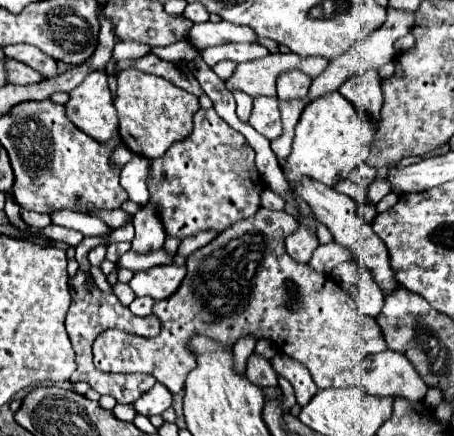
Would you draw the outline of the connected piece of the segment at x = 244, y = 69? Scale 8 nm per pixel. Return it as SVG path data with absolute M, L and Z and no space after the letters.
M274 53L264 59L240 63L234 75L226 81L230 91L240 89L252 97L276 95L276 79L288 71L302 71L308 77L318 77L330 61L326 57L298 57L296 53Z

